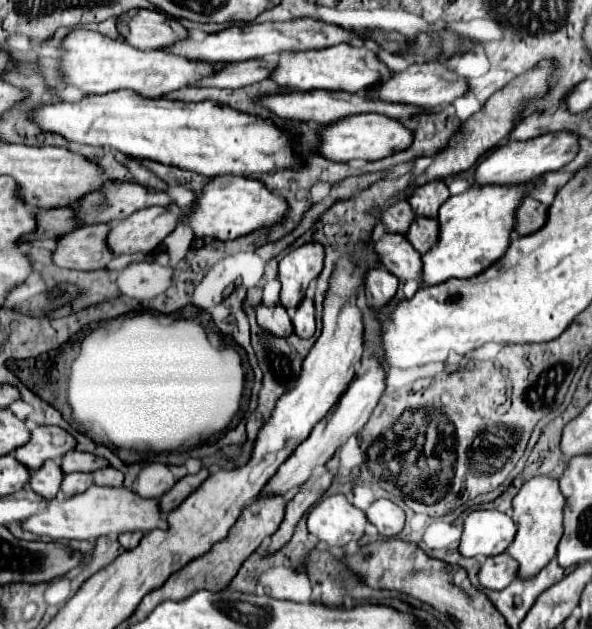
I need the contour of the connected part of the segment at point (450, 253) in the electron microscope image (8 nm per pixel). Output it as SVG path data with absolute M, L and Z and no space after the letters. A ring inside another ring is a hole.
M469 186L463 194L451 196L443 202L439 208L439 238L437 244L431 246L429 252L423 254L423 270L421 270L421 280L425 286L441 284L451 278L471 278L477 276L481 270L485 270L489 264L497 262L509 246L511 240L511 230L515 226L515 210L523 198L523 192L519 186Z

